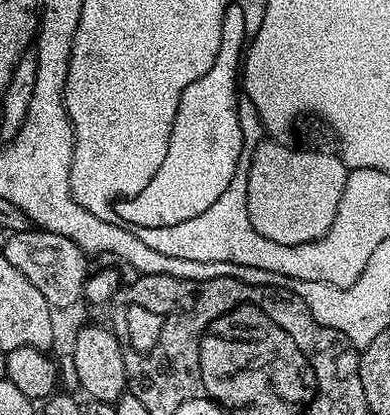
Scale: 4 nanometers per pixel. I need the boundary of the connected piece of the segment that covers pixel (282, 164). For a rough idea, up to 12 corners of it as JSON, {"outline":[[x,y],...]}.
{"outline":[[294,145],[250,155],[249,220],[265,240],[325,236],[345,184],[293,182]]}

